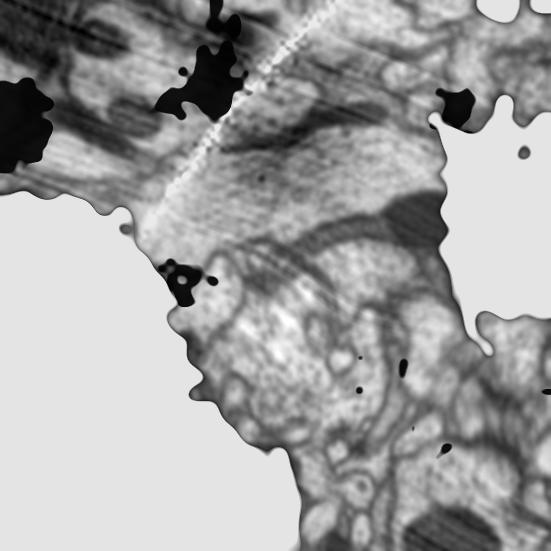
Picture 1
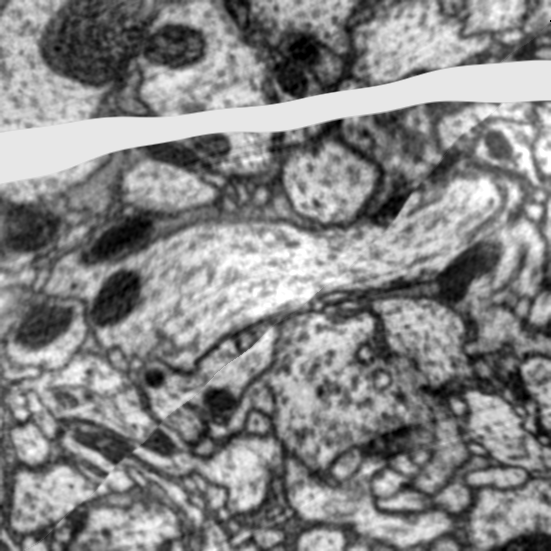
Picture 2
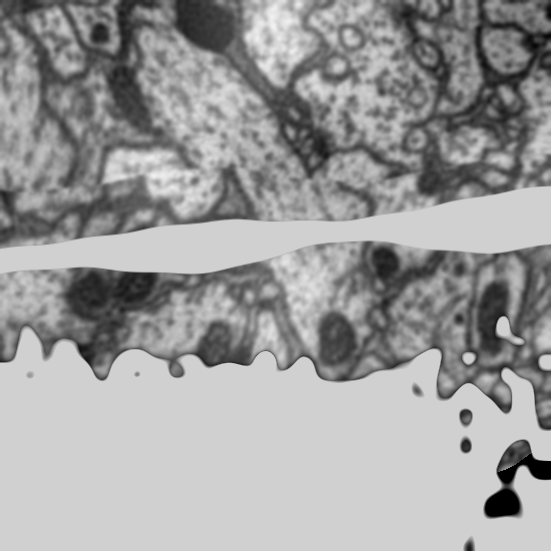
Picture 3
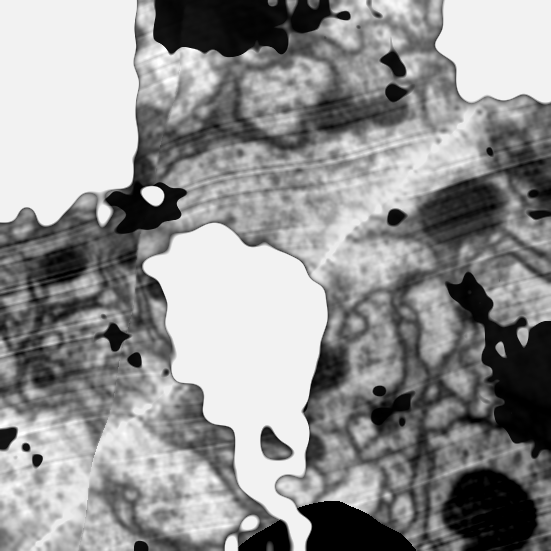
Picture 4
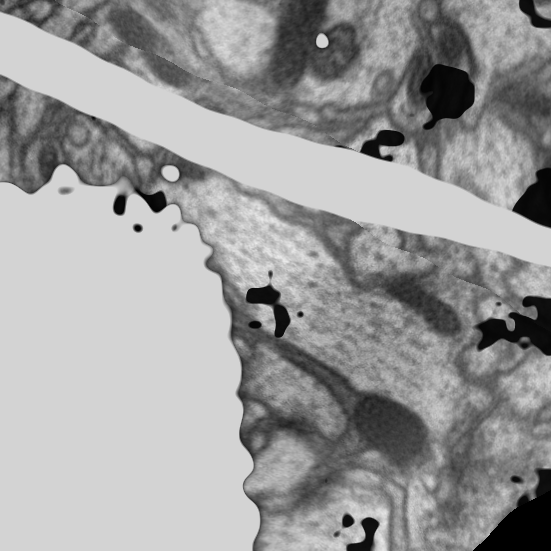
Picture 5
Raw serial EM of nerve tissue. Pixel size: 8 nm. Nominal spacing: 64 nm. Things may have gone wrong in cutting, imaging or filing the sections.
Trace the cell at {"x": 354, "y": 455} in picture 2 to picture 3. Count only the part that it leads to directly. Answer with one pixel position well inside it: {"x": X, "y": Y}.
{"x": 428, "y": 55}

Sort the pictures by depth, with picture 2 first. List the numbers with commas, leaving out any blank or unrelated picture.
2, 3, 1, 5, 4

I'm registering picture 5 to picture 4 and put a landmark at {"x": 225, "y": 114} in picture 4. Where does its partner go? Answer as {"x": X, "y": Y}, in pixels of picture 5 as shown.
{"x": 341, "y": 225}

